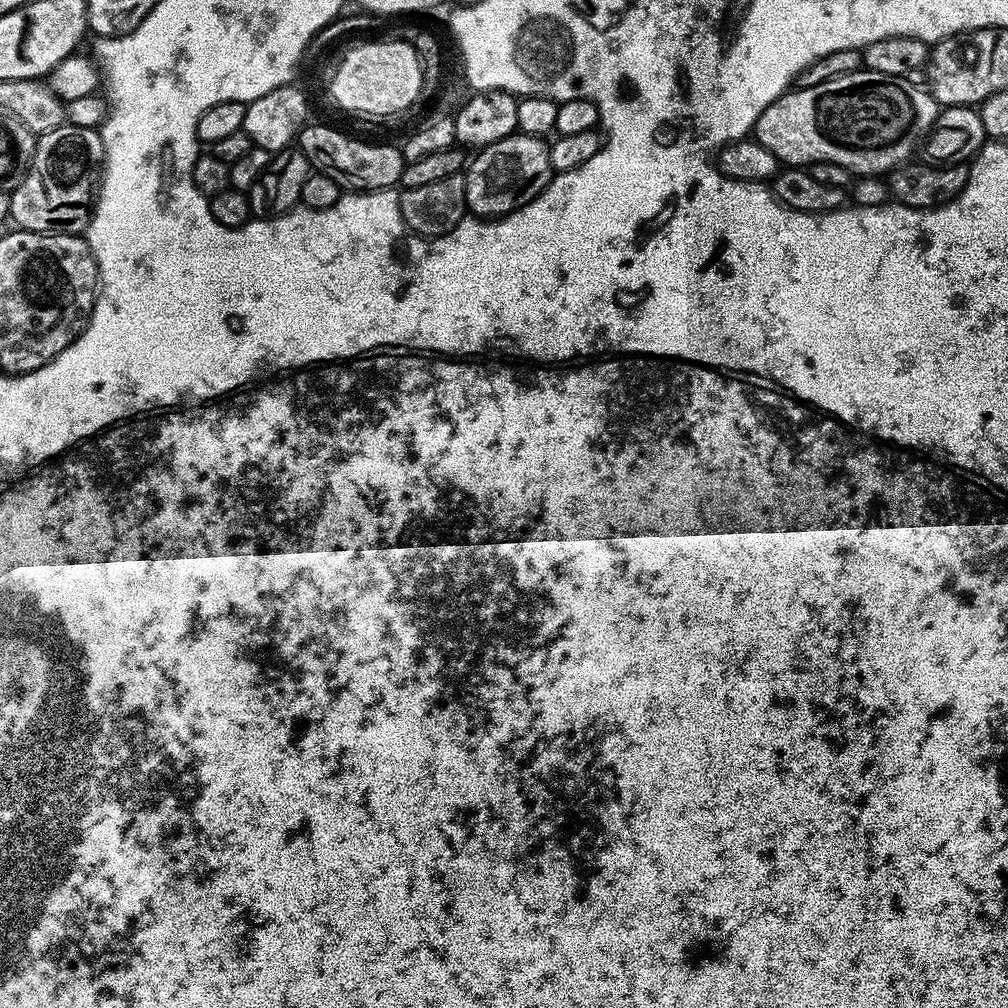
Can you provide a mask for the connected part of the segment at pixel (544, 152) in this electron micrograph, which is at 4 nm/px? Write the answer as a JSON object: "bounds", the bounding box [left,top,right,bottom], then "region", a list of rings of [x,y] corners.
{"bounds":[463,130,554,218],"region":[[[517,130],[512,135],[479,149],[473,155],[476,156],[473,160],[471,157],[470,163],[463,173],[468,212],[476,218],[499,218],[508,215],[509,212],[517,212],[519,208],[526,206],[534,198],[538,198],[554,175],[548,145],[547,139],[528,136],[525,132]]]}

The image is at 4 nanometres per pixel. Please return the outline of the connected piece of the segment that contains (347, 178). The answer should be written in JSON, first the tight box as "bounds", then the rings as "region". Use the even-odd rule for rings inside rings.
{"bounds":[298,122,405,192],"region":[[[309,122],[300,131],[298,147],[315,171],[334,178],[341,190],[353,192],[381,192],[384,188],[396,188],[405,166],[404,153],[392,144],[371,144],[368,140],[355,140],[328,124]]]}

